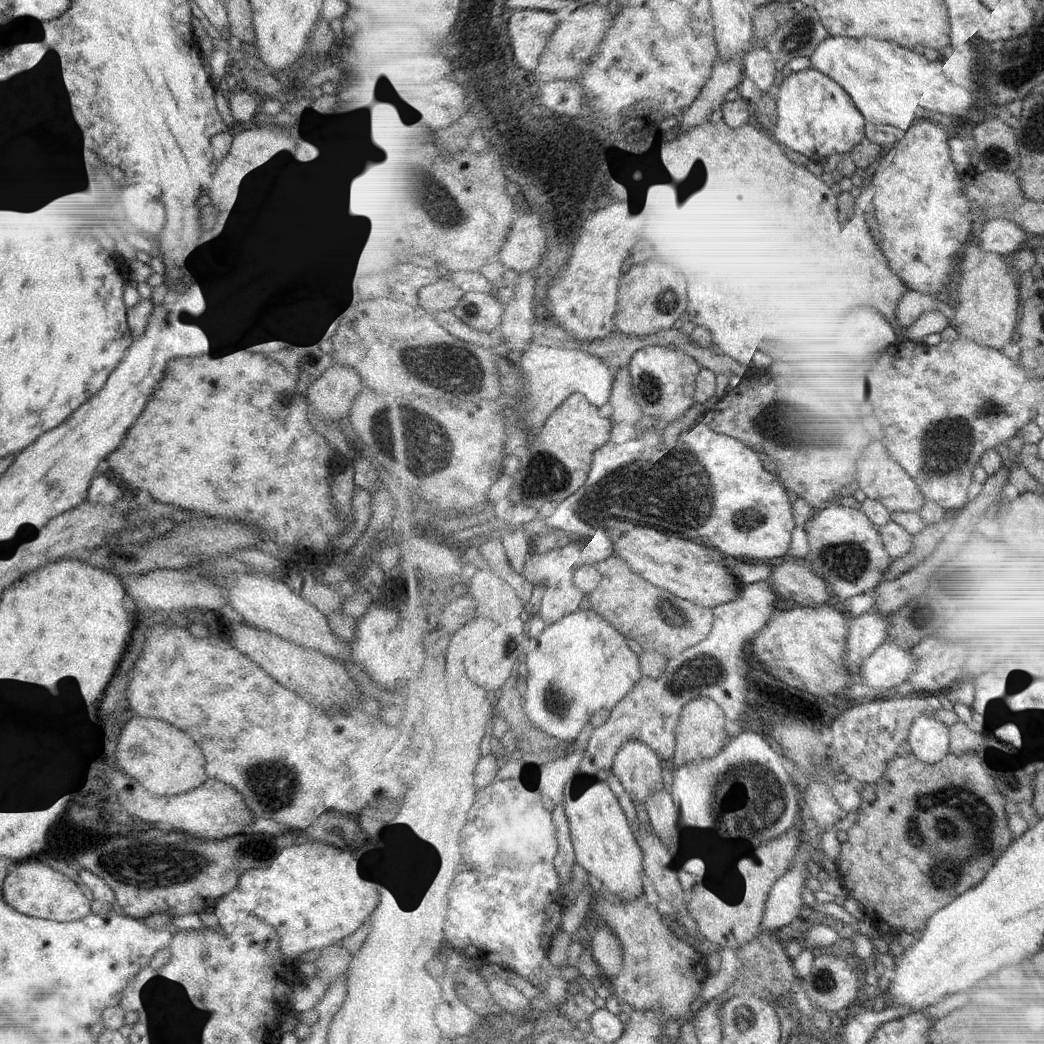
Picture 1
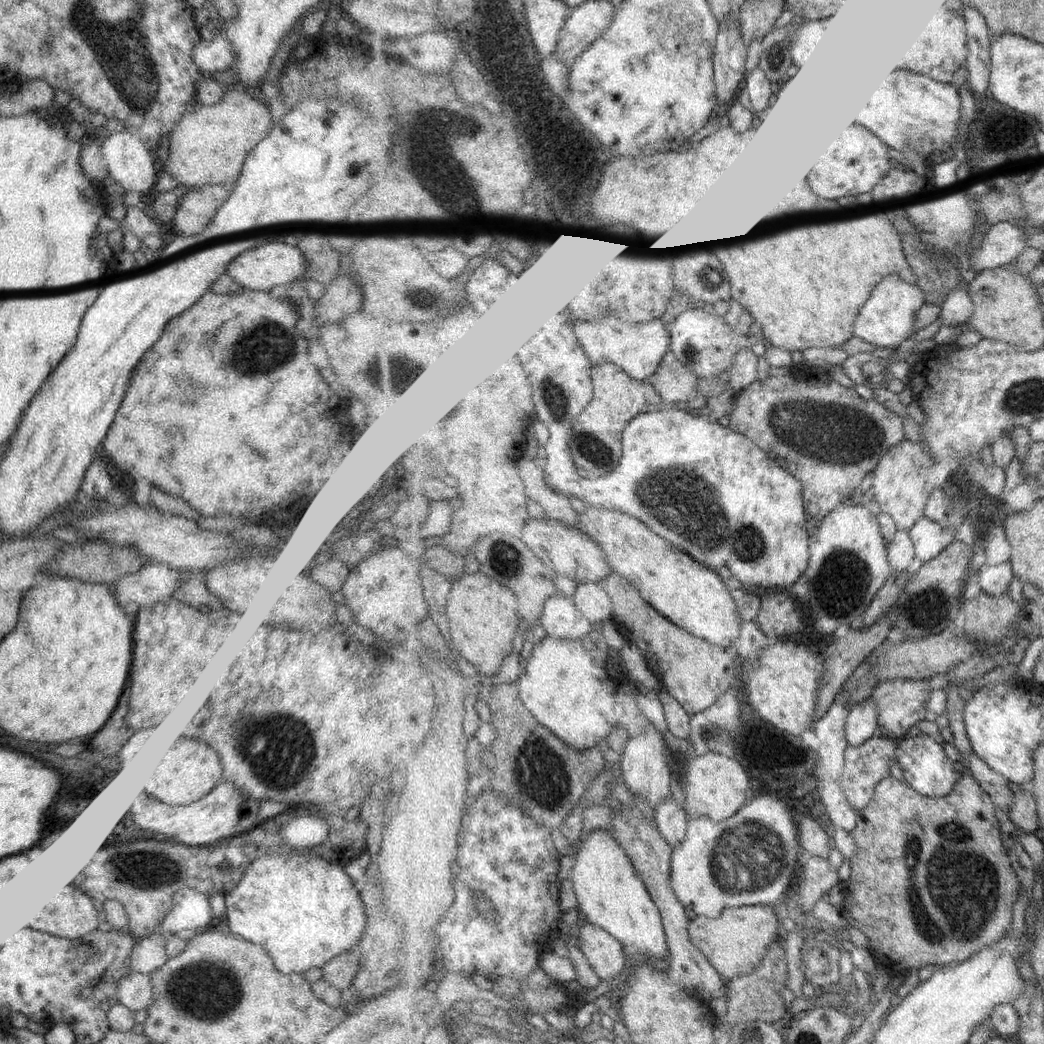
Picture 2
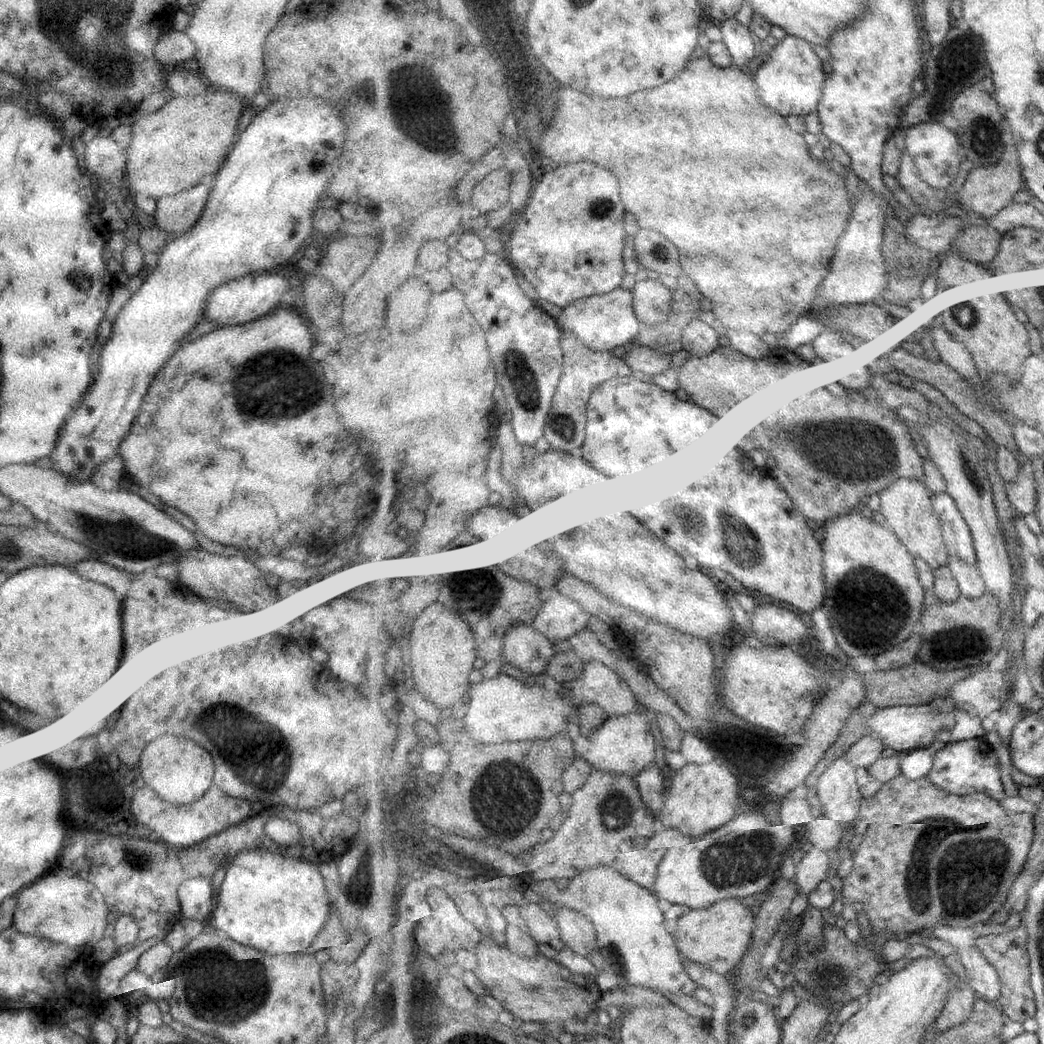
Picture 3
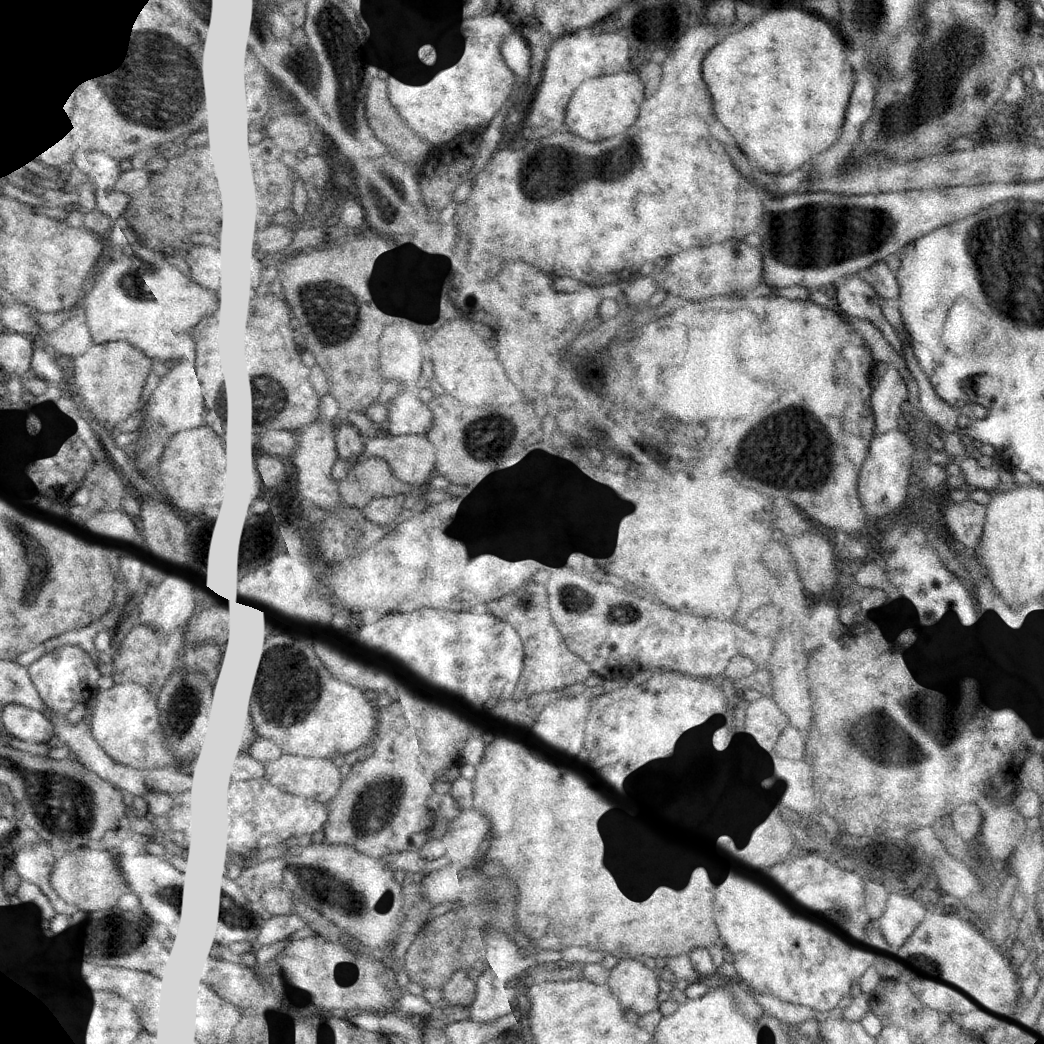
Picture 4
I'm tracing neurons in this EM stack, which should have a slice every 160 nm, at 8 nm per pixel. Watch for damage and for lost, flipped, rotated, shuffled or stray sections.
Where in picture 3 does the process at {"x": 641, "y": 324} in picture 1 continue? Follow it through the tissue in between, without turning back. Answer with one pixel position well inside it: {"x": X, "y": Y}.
{"x": 655, "y": 251}

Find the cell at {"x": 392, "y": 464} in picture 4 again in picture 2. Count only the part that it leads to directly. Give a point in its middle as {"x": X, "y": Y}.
{"x": 598, "y": 605}

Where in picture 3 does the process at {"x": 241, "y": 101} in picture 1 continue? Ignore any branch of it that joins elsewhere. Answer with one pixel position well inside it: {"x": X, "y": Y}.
{"x": 175, "y": 46}

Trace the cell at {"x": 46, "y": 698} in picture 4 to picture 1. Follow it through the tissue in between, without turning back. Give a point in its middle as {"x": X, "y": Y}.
{"x": 930, "y": 741}

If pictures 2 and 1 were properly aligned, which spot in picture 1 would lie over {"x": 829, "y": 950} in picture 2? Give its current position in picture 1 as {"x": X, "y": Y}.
{"x": 817, "y": 908}

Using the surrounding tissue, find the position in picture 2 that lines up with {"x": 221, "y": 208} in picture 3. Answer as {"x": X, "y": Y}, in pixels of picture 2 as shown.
{"x": 228, "y": 215}

